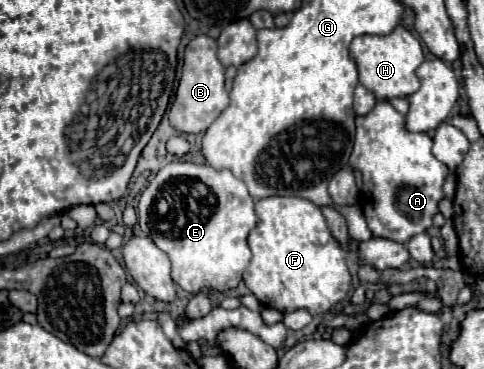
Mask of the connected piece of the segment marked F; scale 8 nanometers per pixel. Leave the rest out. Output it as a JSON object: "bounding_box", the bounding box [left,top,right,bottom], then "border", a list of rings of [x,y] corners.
{"bounding_box":[244,197,350,315],"border":[[[266,197],[256,201],[254,211],[258,215],[258,223],[248,235],[252,261],[244,271],[246,287],[256,295],[260,303],[276,307],[278,311],[296,311],[304,307],[312,315],[330,311],[348,293],[350,271],[346,267],[346,251],[330,235],[320,207],[302,197]]]}

